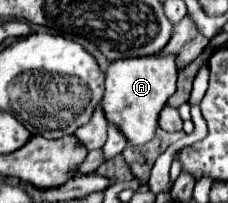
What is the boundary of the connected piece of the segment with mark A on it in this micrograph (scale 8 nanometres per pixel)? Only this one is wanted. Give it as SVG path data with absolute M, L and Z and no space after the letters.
M145 55L113 61L105 77L103 111L107 121L117 123L125 133L129 145L145 145L155 137L159 111L165 107L167 99L173 95L177 81L177 55Z

